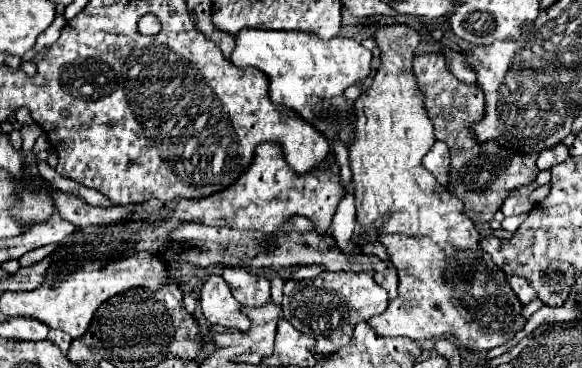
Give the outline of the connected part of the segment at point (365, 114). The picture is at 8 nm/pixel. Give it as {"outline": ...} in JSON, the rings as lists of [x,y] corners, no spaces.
{"outline":[[[395,24],[395,26],[381,26],[375,32],[375,42],[377,48],[381,50],[381,66],[373,78],[373,84],[355,100],[355,140],[353,146],[349,146],[349,166],[353,172],[353,194],[355,194],[355,208],[357,208],[357,222],[361,224],[363,230],[367,230],[371,226],[371,222],[375,222],[379,216],[385,216],[387,220],[383,222],[383,226],[379,228],[379,242],[387,246],[387,252],[391,256],[393,266],[397,268],[399,274],[399,296],[395,300],[389,302],[387,310],[379,316],[373,316],[367,320],[367,324],[379,334],[379,336],[389,336],[389,338],[411,338],[411,340],[427,340],[427,338],[451,338],[453,342],[461,344],[461,346],[469,346],[475,352],[485,352],[489,348],[501,346],[507,340],[511,340],[515,336],[515,332],[519,332],[525,326],[525,320],[521,318],[521,302],[517,300],[517,296],[513,294],[513,290],[507,284],[507,276],[501,272],[499,266],[495,266],[495,262],[489,258],[489,254],[485,254],[479,248],[479,232],[475,230],[475,224],[463,214],[463,202],[457,200],[453,194],[449,194],[449,190],[445,190],[443,186],[439,186],[433,178],[433,174],[429,174],[429,170],[423,168],[421,160],[423,156],[433,148],[435,144],[435,136],[433,136],[433,124],[429,120],[429,116],[425,114],[425,98],[421,96],[415,72],[413,72],[413,58],[415,58],[415,50],[421,42],[421,36],[417,34],[415,28],[407,26],[407,24]]]}

